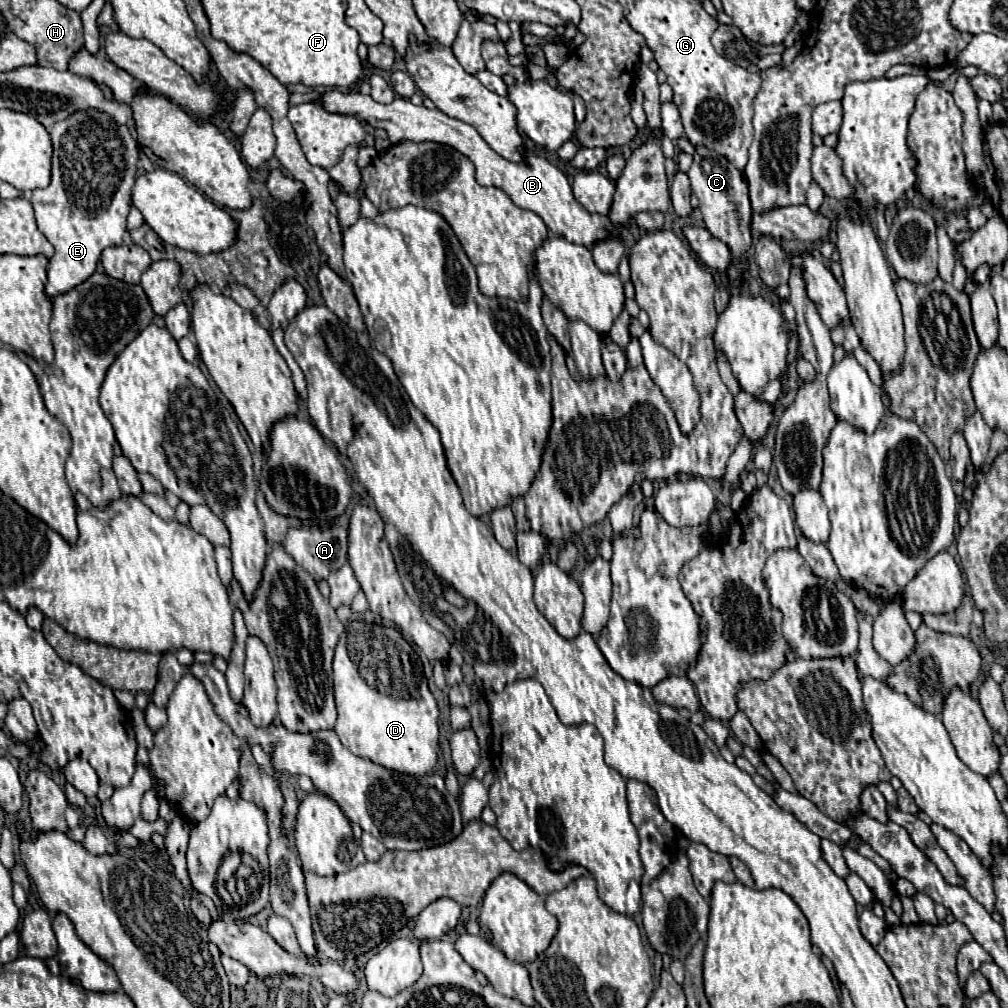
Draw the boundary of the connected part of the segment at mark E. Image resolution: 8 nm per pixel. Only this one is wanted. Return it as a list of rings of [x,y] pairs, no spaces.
[[[96,110],[72,114],[72,118],[66,118],[64,122],[52,126],[50,136],[54,144],[52,182],[44,190],[34,190],[30,202],[36,212],[38,230],[48,238],[48,242],[56,250],[46,268],[48,272],[46,296],[54,300],[56,296],[66,294],[68,290],[82,284],[96,272],[104,248],[122,244],[122,236],[126,234],[126,216],[130,212],[130,190],[134,186],[136,176],[138,144],[126,126],[116,126],[108,118],[108,114],[100,114]]]

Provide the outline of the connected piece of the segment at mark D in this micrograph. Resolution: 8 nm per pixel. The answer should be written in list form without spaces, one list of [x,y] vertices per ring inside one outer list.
[[[348,622],[336,646],[332,680],[338,710],[334,732],[352,754],[412,776],[424,776],[434,770],[440,712],[428,690],[418,654],[398,630]]]

